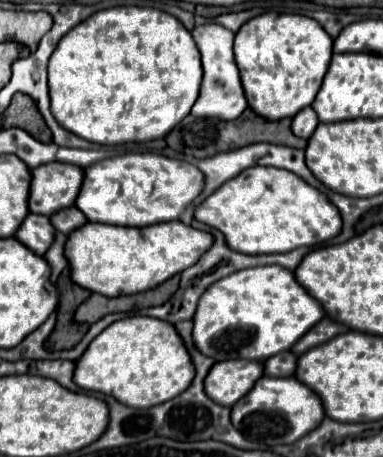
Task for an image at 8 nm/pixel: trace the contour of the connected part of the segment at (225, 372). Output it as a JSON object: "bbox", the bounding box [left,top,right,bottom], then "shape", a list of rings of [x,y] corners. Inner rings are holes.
{"bbox":[204,360,264,406],"shape":[[[224,360],[216,362],[204,380],[206,394],[222,404],[234,406],[254,382],[264,374],[264,364],[258,360]]]}

